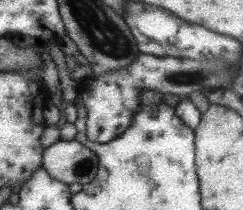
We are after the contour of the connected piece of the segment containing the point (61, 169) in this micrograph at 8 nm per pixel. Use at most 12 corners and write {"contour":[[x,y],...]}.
{"contour":[[76,139],[43,150],[43,167],[60,182],[88,184],[99,156]]}

